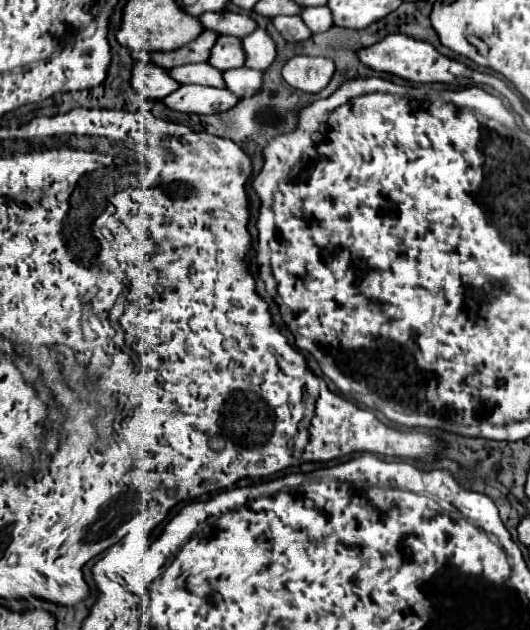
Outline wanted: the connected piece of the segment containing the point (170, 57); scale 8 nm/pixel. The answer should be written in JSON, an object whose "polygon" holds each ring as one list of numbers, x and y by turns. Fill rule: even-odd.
{"polygon":[[204,30,196,40,192,40,190,44,178,48,178,50,172,50,172,52,152,52,148,54,148,58,162,66,162,68,176,68,176,66,182,66,182,64,192,64,192,62,208,62,210,58,210,52,212,52,212,46,214,42,218,40,218,34,210,32,210,30]]}

